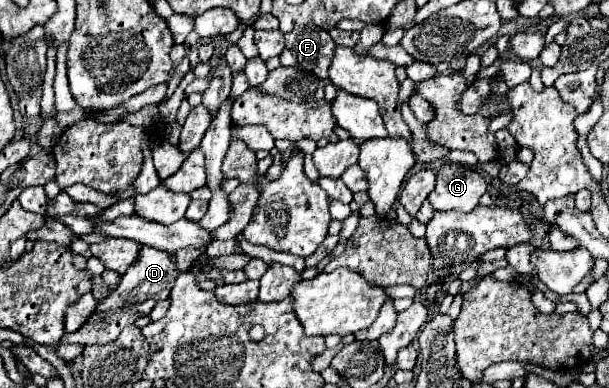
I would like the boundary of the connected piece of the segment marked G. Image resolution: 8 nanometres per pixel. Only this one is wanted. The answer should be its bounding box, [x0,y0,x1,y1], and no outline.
[429,163,487,213]

